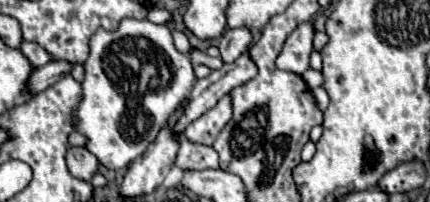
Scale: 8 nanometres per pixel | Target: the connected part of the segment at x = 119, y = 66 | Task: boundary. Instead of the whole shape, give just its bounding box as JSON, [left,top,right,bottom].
[72,20,194,168]

